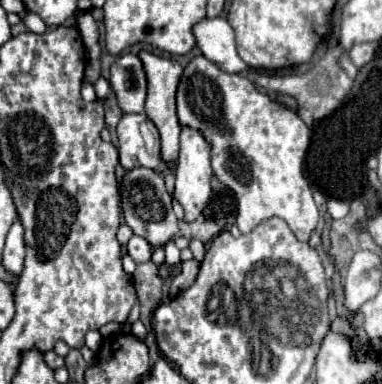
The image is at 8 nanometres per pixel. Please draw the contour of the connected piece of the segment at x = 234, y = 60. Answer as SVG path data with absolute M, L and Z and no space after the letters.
M223 16L203 18L193 26L197 46L205 58L219 64L225 72L243 72L247 64L235 50L235 34Z

